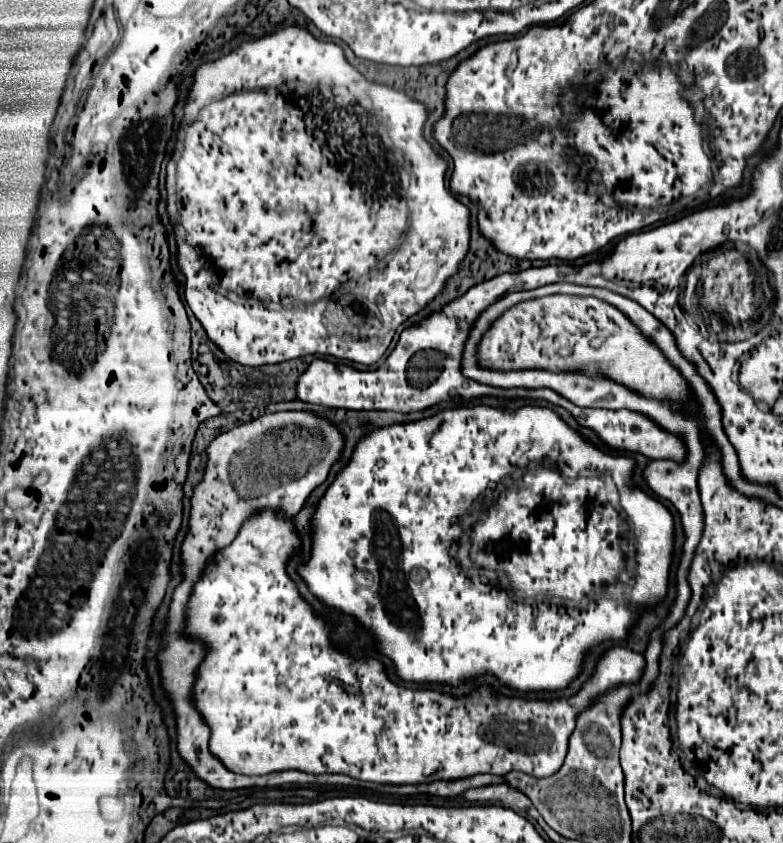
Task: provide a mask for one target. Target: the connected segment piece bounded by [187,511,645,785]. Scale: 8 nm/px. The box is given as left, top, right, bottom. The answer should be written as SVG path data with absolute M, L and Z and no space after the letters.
M261 511L259 515L255 515L253 519L249 519L243 529L239 531L237 539L221 549L213 561L207 565L203 579L195 585L195 591L191 595L191 603L189 603L189 611L187 611L187 633L193 637L199 637L205 641L205 645L209 647L209 653L199 669L197 675L197 683L195 683L195 691L193 691L193 699L201 709L201 715L207 719L209 727L211 727L211 753L215 757L219 757L225 767L229 767L235 773L243 773L243 775L267 775L273 771L285 771L285 769L299 769L299 771L307 771L307 773L345 773L351 775L355 779L363 779L363 781L375 781L375 783L395 783L395 785L405 785L405 783L425 783L431 779L459 779L459 777L467 777L473 773L493 773L493 775L505 775L509 771L523 771L527 775L533 777L549 777L555 775L567 755L567 741L569 735L575 729L575 719L579 713L583 713L585 709L589 709L591 705L597 703L597 699L601 695L605 695L607 691L619 687L619 685L631 685L637 683L643 677L645 671L645 657L629 651L625 647L613 647L609 649L599 665L595 675L583 685L583 689L571 697L571 699L555 699L555 701L525 701L521 697L497 697L495 693L491 693L489 689L477 689L473 695L469 695L467 699L453 699L449 695L443 693L435 693L431 689L413 689L413 687L401 687L397 683L393 683L385 671L383 665L377 659L351 659L349 655L337 651L331 641L329 641L329 631L325 627L325 623L311 611L311 607L301 599L295 583L289 579L289 575L285 573L285 561L299 549L299 539L295 535L295 525L291 521L281 521L275 519L273 511Z

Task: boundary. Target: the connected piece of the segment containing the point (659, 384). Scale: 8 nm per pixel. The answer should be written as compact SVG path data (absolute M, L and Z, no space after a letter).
M549 295L523 301L505 311L483 335L479 347L479 365L495 369L543 367L553 371L585 369L591 375L605 375L623 385L657 399L667 399L681 407L689 397L685 379L667 363L653 343L643 339L631 321L615 307L595 297Z

